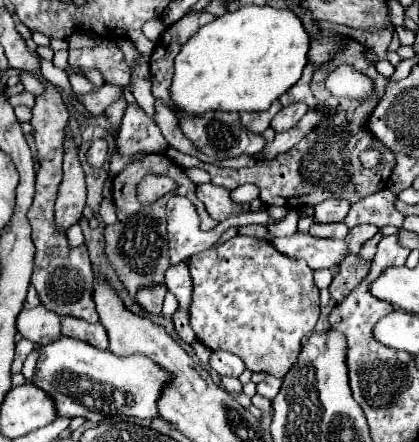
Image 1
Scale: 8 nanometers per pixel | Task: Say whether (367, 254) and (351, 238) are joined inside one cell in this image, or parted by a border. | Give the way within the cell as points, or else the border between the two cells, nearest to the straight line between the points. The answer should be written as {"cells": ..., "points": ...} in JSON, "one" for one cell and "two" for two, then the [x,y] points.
{"cells":"two","points":[[358,254],[363,244],[372,237],[374,237],[379,232]]}

